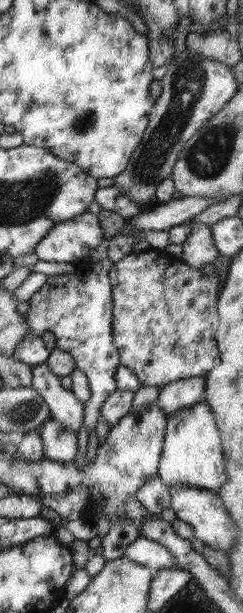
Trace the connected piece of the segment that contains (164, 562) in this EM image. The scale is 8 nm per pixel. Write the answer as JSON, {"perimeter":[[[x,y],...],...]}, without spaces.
{"perimeter":[[[141,536],[136,538],[132,544],[128,544],[128,548],[124,550],[122,557],[144,564],[146,568],[151,568],[154,571],[180,567],[168,548],[165,548],[161,543]]]}

